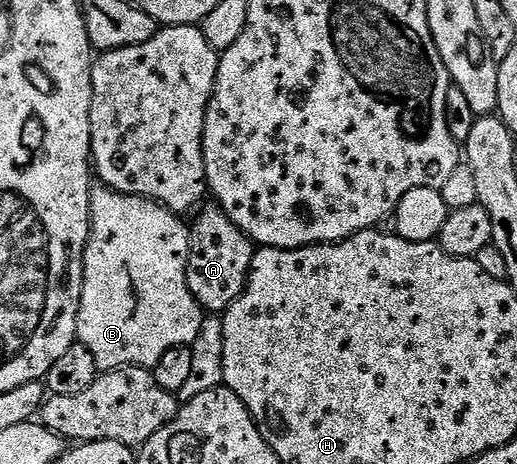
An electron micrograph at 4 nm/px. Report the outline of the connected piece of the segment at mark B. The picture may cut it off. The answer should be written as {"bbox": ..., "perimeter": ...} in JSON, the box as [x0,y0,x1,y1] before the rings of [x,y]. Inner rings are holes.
{"bbox":[76,187,206,370],"perimeter":[[[107,187],[93,188],[90,207],[92,208],[92,230],[84,252],[84,282],[82,283],[80,310],[76,320],[76,340],[79,344],[85,345],[94,355],[97,370],[121,369],[127,365],[138,365],[141,369],[151,369],[158,363],[158,359],[162,359],[162,355],[166,355],[166,351],[183,345],[191,347],[195,339],[198,338],[198,331],[201,330],[206,316],[188,286],[188,260],[192,254],[192,235],[189,222],[181,214],[171,213],[165,205],[159,205],[157,201],[152,201],[149,197],[126,195]]]}

